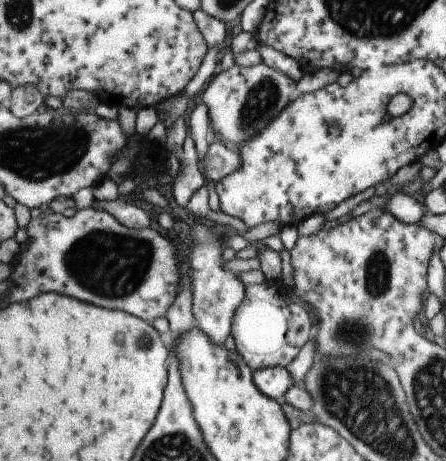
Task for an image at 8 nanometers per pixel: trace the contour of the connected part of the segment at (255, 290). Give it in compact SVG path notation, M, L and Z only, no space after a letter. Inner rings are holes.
M280 280L246 285L244 290L244 298L231 320L235 351L252 372L266 367L287 367L310 338L311 320L307 312L287 296Z

